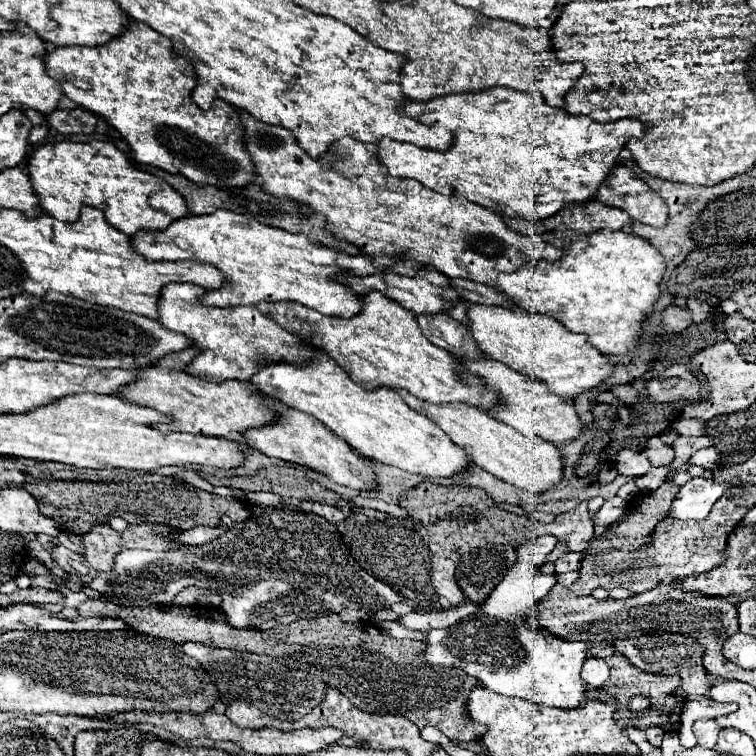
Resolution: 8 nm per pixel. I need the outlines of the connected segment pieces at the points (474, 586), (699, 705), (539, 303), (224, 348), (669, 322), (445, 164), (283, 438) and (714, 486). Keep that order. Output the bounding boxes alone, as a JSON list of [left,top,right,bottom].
[[456,545,516,601],[679,695,724,733],[498,229,664,355],[158,283,312,381],[662,305,692,335],[376,87,644,221],[242,397,374,489],[656,477,728,525]]

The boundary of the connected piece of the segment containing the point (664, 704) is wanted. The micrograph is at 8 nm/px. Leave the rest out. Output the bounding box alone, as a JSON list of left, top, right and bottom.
[588,643,680,729]

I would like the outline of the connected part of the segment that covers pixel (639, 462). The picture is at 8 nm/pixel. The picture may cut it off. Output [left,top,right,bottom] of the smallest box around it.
[616,451,650,475]

